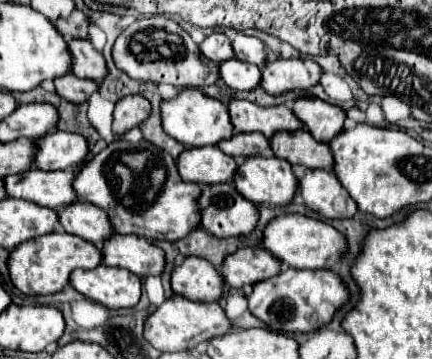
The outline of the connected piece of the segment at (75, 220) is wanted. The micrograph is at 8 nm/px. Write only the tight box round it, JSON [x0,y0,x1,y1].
[58,202,116,248]

